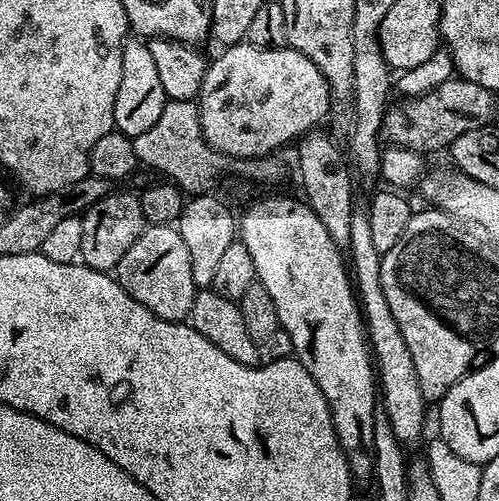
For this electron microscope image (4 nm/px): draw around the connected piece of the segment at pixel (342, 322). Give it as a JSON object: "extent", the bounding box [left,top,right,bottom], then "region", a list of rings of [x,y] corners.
{"extent":[240,197,376,455],"region":[[[262,197],[240,213],[240,240],[252,255],[255,278],[272,295],[276,303],[276,315],[281,332],[290,340],[293,356],[316,379],[316,387],[324,391],[328,407],[332,411],[332,423],[347,454],[355,455],[367,448],[372,438],[374,411],[376,408],[376,365],[366,336],[360,302],[352,284],[343,250],[324,231],[324,223],[316,219],[305,200],[293,201],[290,197]]]}

